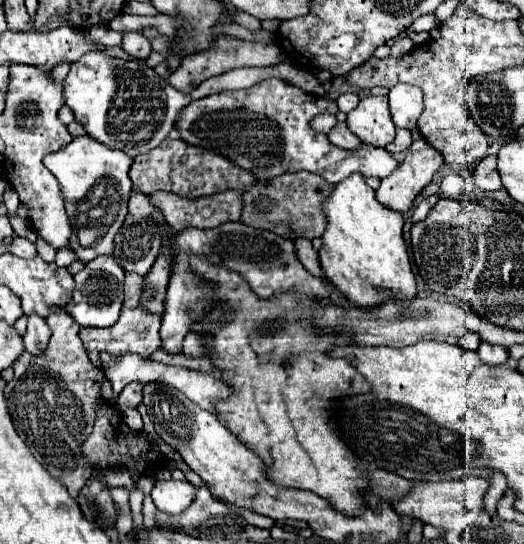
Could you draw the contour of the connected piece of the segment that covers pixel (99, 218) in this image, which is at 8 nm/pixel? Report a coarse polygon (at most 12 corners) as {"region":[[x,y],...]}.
{"region":[[75,136],[45,164],[61,184],[69,246],[113,252],[133,158]]}

